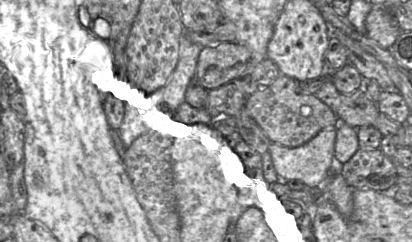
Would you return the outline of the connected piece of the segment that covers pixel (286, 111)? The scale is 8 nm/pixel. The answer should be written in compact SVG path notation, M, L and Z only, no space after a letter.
M280 74L271 84L246 98L243 110L252 117L266 134L270 144L295 148L315 137L325 128L337 128L338 116L315 94L299 92L295 79Z

